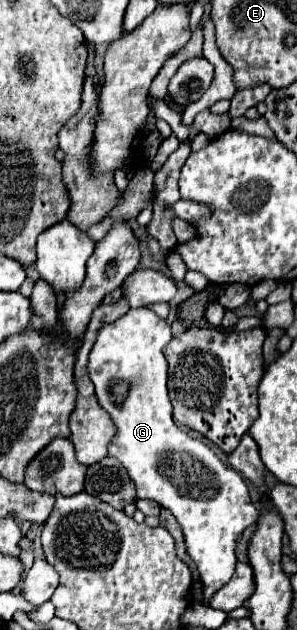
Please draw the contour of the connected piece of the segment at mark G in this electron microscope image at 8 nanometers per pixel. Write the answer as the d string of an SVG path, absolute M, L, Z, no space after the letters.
M132 308L114 324L100 328L100 334L90 352L88 372L96 386L96 396L98 396L100 406L110 414L110 418L118 430L116 436L108 444L108 456L116 458L126 468L128 476L134 482L138 498L154 500L176 516L178 524L184 530L188 554L196 562L202 582L206 586L204 604L208 604L210 596L232 578L234 566L236 566L236 556L234 556L236 538L242 534L242 530L246 526L250 526L258 520L258 508L256 508L242 476L236 470L228 468L212 452L212 448L208 444L204 444L198 438L192 438L188 432L180 430L174 424L172 404L170 404L168 388L166 388L168 364L162 354L162 348L170 340L172 340L170 326L164 318L160 318L158 314L154 314L148 308Z

